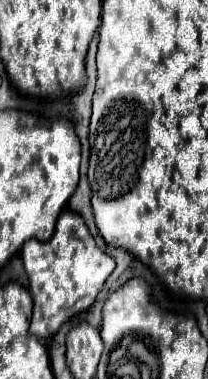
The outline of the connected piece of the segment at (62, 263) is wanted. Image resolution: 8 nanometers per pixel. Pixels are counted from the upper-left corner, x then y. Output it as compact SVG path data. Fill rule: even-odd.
M64 209L58 217L52 239L46 243L28 239L24 243L22 259L30 279L30 293L34 297L34 315L28 329L34 337L52 337L58 333L60 323L64 323L70 315L90 309L116 265L114 259L94 243L84 219L70 209Z

